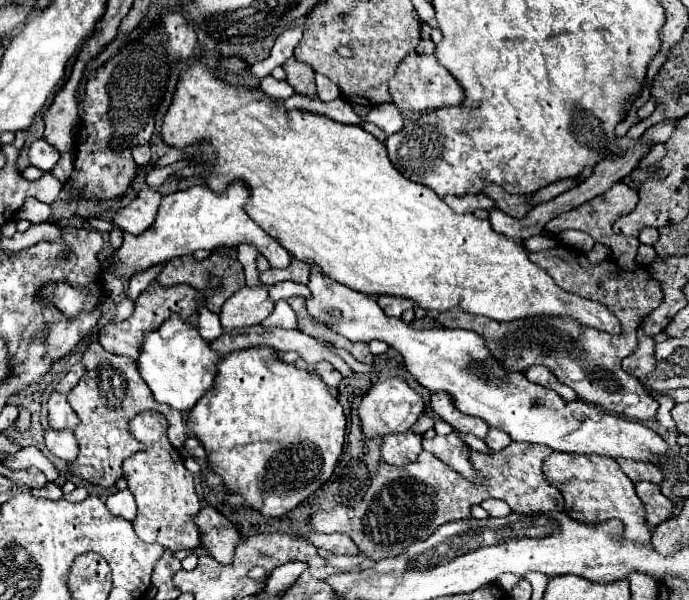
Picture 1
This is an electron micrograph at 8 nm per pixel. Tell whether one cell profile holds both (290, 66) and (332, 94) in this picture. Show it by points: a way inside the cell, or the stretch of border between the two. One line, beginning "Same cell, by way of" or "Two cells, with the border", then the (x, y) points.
Two cells, with the border (315, 73), (317, 97)

